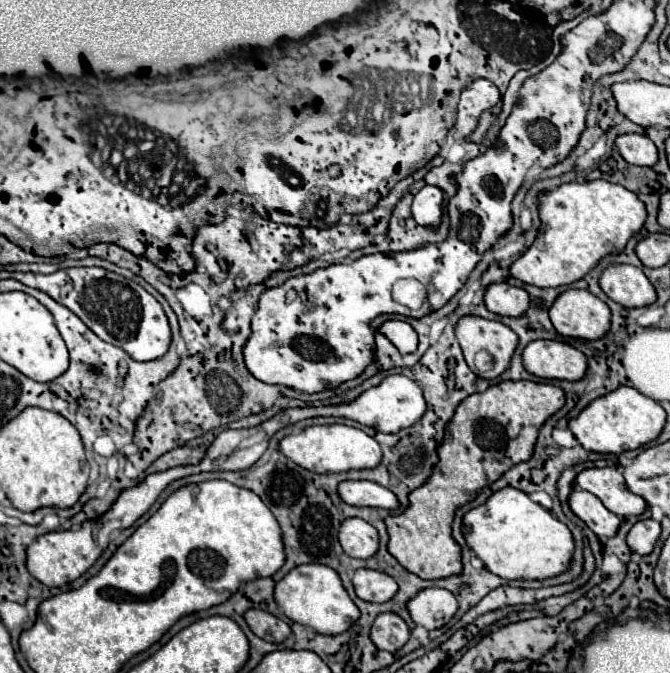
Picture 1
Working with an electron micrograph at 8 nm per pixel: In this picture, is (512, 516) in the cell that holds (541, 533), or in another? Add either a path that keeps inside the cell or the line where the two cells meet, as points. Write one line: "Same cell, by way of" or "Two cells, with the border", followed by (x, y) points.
Same cell, by way of (525, 525)

